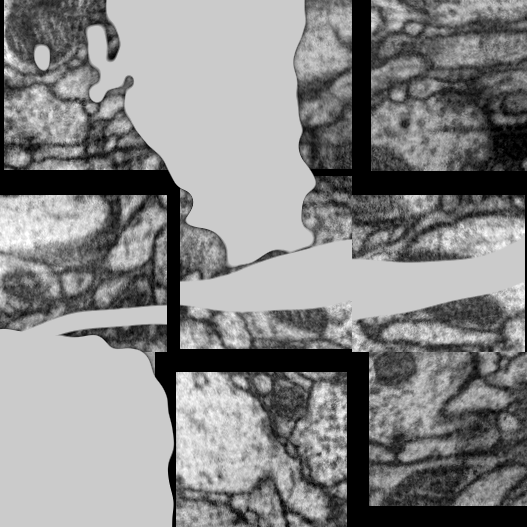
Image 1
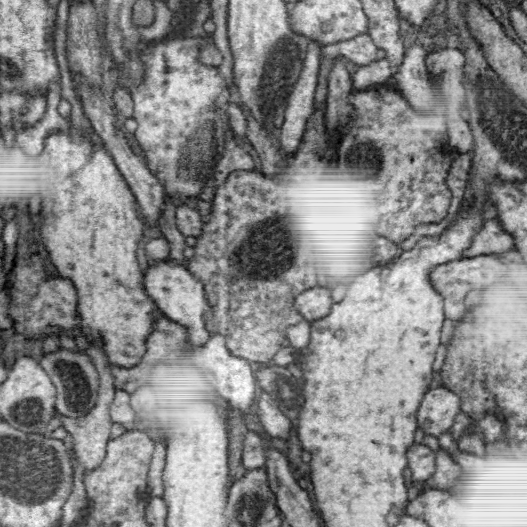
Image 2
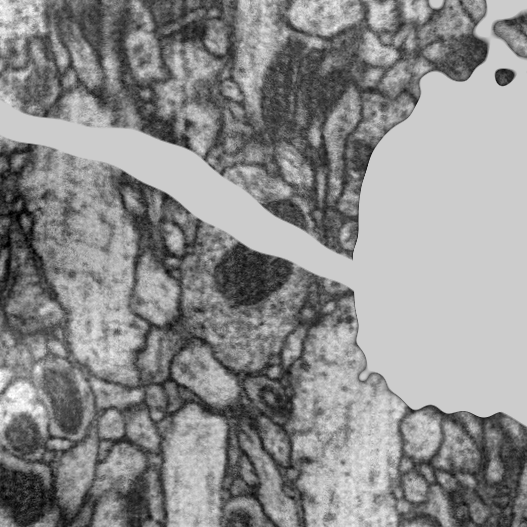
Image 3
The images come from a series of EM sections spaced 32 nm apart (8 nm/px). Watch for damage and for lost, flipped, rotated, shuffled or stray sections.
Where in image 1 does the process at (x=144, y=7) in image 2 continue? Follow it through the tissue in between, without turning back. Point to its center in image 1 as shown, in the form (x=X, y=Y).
(x=516, y=103)

